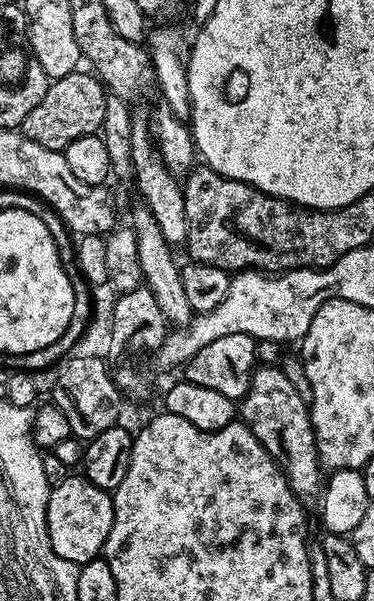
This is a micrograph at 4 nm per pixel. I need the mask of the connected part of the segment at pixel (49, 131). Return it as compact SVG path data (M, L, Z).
M74 72L65 78L50 81L47 92L31 112L21 121L21 133L26 134L35 144L43 144L48 150L64 152L71 140L79 140L79 136L96 134L103 124L103 116L107 112L106 89L101 79L92 73Z

